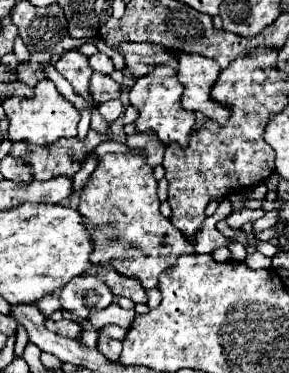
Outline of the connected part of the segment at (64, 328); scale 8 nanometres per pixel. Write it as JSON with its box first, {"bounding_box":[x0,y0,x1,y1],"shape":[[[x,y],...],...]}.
{"bounding_box":[45,319,83,339],"shape":[[[47,319],[45,325],[47,325],[49,331],[53,331],[53,333],[57,333],[57,335],[71,337],[71,339],[79,339],[79,333],[83,331],[79,323],[69,321],[69,319],[61,319],[61,321],[51,321],[51,319]]]}

